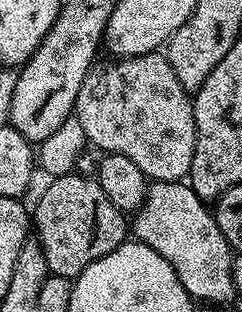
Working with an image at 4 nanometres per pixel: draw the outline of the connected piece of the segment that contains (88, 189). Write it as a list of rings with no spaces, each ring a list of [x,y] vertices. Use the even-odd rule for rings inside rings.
[[[70,173],[50,178],[46,193],[31,211],[35,238],[41,243],[50,272],[70,281],[99,257],[111,253],[127,239],[127,219],[111,205],[107,193],[88,174]]]

